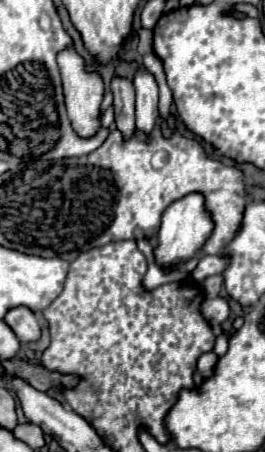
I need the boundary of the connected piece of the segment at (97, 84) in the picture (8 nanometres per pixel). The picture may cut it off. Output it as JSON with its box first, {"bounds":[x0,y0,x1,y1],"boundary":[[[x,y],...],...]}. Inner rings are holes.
{"bounds":[58,48,104,138],"boundary":[[[64,48],[58,52],[58,66],[64,84],[64,102],[68,110],[68,118],[72,122],[74,132],[80,138],[92,138],[102,126],[102,98],[104,98],[104,80],[100,72],[88,72],[82,56],[74,48]]]}

